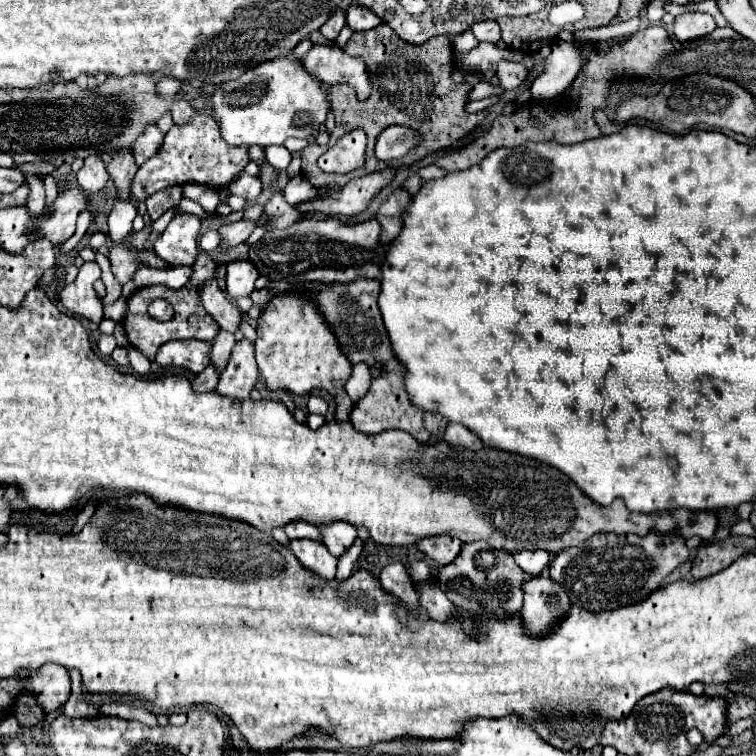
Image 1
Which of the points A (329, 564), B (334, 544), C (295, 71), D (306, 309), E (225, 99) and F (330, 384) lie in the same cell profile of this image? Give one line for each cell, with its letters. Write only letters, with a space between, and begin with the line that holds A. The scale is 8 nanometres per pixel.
A
B
C E
D F

